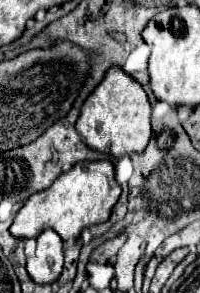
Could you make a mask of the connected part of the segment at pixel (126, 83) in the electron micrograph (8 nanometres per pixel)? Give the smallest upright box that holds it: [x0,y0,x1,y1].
[77,67,151,159]

